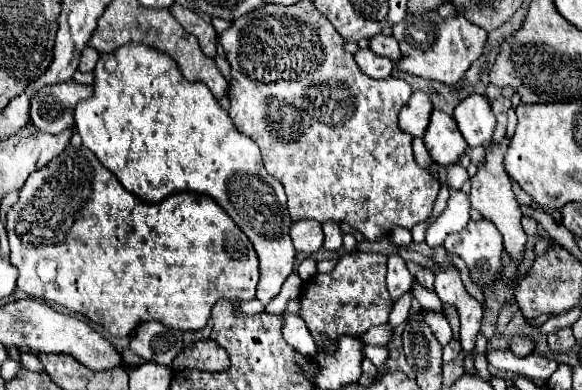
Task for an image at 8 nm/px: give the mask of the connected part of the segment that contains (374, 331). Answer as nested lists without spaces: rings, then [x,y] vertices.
[[[380,325],[380,327],[370,327],[366,331],[366,335],[360,335],[360,339],[366,345],[388,345],[392,339],[392,333],[390,333],[388,325]]]

